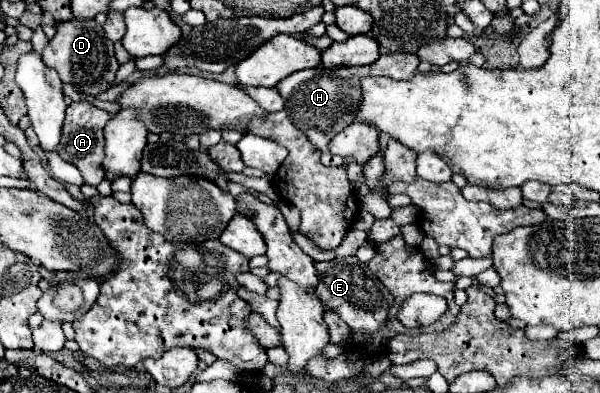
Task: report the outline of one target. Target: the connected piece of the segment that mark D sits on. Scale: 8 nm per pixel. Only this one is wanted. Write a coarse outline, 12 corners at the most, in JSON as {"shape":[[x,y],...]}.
{"shape":[[55,24],[41,56],[77,92],[97,96],[119,68],[103,26]]}

